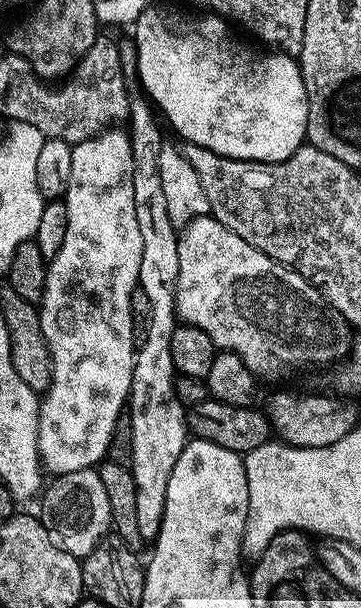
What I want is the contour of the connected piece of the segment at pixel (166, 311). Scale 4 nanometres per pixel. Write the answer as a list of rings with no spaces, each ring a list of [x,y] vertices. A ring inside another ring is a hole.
[[[139,94],[138,97],[135,95],[131,99],[128,135],[132,146],[132,154],[134,155],[132,186],[134,187],[134,197],[136,198],[136,222],[140,222],[140,242],[142,243],[138,287],[142,288],[145,294],[148,294],[151,310],[148,322],[148,338],[145,339],[144,346],[137,348],[134,353],[128,416],[130,412],[130,472],[135,476],[132,503],[136,506],[139,537],[146,542],[153,541],[158,534],[158,523],[162,521],[162,511],[166,501],[165,480],[172,474],[172,466],[176,466],[176,458],[180,458],[180,454],[188,442],[188,408],[177,397],[175,388],[176,373],[172,362],[172,334],[176,327],[174,294],[177,286],[177,274],[180,270],[180,260],[178,258],[179,233],[168,218],[168,210],[164,202],[164,186],[160,182],[160,150],[164,143],[164,137],[158,130],[158,124],[154,121],[154,116],[156,117],[155,109],[145,95]]]

